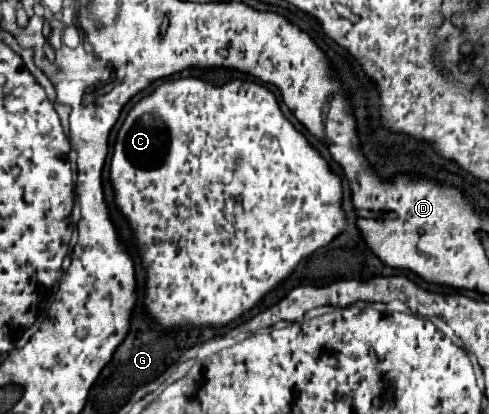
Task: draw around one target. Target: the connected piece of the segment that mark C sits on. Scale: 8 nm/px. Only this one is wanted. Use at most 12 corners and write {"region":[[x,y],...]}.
{"region":[[254,81],[162,83],[114,201],[162,327],[226,325],[344,227]]}

